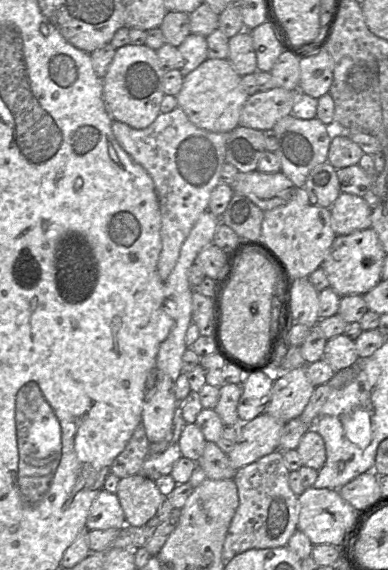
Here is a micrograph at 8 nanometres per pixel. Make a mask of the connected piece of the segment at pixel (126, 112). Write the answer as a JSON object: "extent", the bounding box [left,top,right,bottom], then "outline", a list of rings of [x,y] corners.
{"extent":[102,44,165,129],"outline":[[[127,44],[116,49],[106,75],[102,78],[103,99],[112,120],[123,122],[135,129],[150,126],[161,113],[160,106],[165,95],[164,73],[156,51],[147,45]]]}

